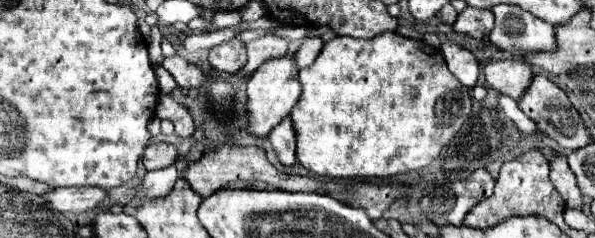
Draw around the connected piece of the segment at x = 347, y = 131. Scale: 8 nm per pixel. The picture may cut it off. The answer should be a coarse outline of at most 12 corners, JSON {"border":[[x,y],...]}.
{"border":[[335,36],[299,72],[297,160],[429,166],[471,94],[425,42]]}

